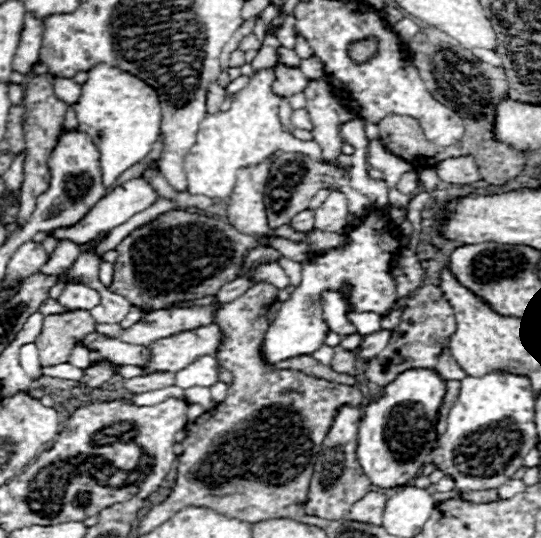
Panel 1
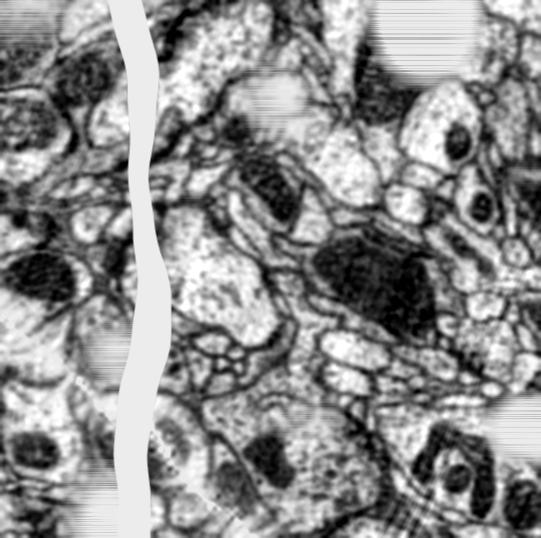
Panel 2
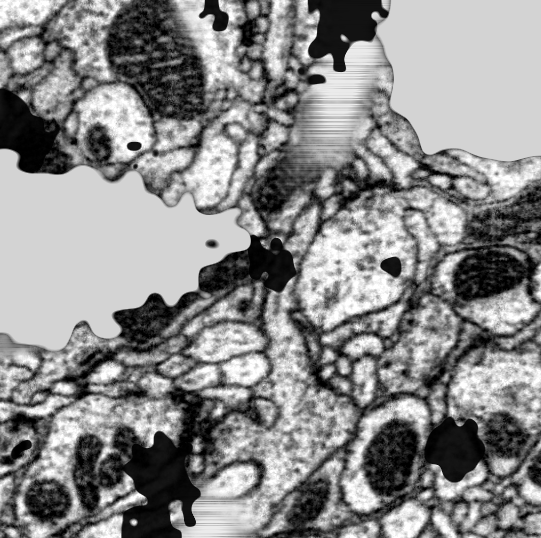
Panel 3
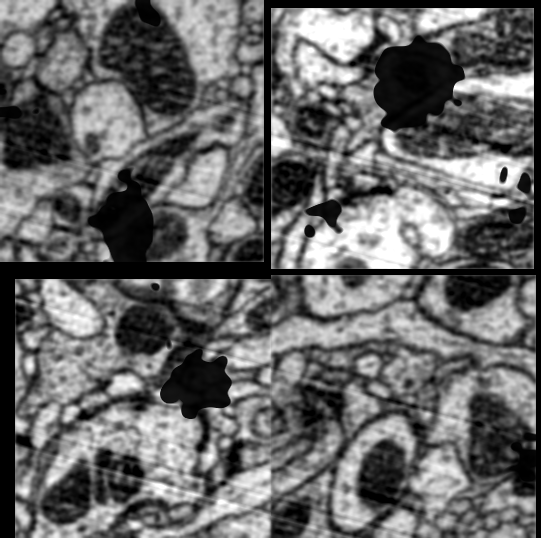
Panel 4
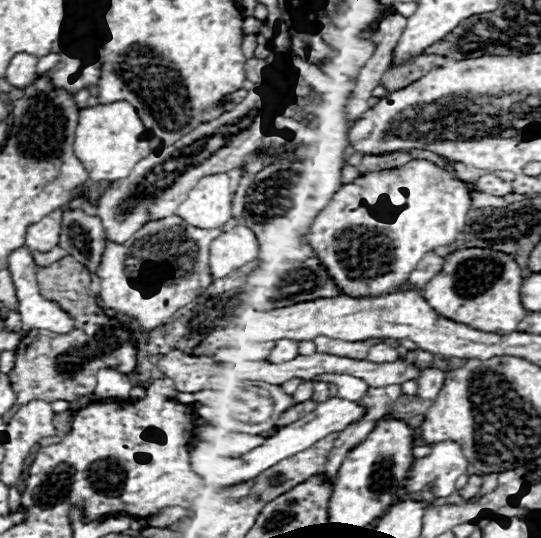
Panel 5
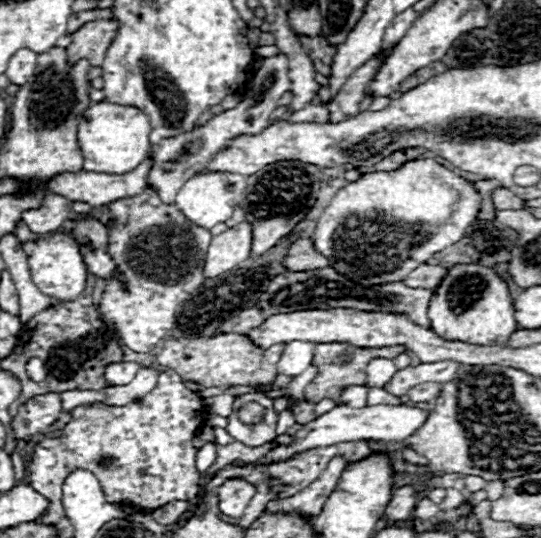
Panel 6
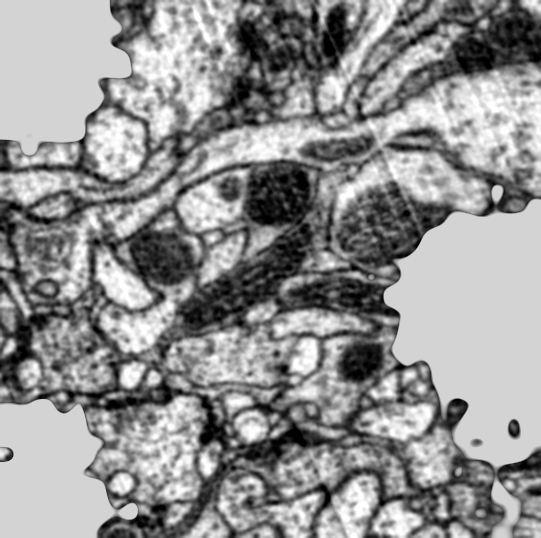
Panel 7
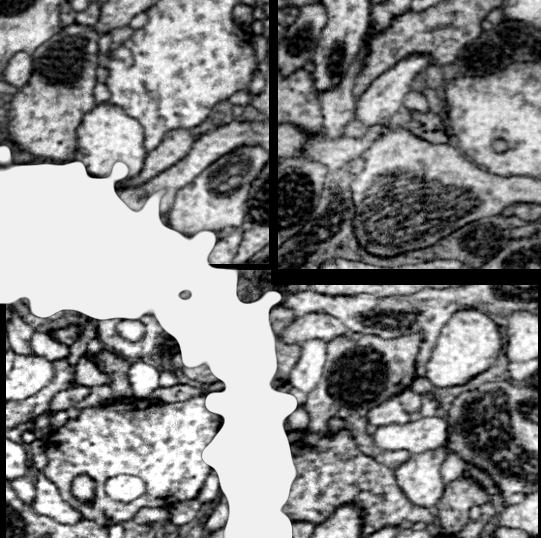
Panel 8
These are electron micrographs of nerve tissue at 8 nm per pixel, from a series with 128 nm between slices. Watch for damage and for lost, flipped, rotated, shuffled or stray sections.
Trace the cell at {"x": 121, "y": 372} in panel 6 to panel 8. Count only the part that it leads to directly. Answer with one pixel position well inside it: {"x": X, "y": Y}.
{"x": 143, "y": 378}

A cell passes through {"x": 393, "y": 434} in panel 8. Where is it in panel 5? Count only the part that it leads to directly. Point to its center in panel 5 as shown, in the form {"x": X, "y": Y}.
{"x": 331, "y": 417}

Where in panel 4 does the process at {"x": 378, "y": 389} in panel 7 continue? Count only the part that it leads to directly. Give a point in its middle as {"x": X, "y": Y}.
{"x": 370, "y": 365}

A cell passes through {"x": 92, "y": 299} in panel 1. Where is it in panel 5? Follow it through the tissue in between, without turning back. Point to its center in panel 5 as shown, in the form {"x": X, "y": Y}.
{"x": 37, "y": 313}

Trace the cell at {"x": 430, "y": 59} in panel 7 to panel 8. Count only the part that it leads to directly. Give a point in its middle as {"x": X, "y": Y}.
{"x": 387, "y": 95}

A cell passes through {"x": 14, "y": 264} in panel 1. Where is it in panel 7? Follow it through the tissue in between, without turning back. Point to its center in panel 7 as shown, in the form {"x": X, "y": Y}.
{"x": 53, "y": 208}

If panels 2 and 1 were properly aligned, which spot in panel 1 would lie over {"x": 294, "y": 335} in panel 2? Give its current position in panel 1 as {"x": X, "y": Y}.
{"x": 271, "y": 329}

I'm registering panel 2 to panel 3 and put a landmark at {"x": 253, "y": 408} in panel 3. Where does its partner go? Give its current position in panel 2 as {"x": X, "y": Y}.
{"x": 310, "y": 414}

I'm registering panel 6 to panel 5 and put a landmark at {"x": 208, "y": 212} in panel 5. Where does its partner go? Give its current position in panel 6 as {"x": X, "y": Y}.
{"x": 210, "y": 204}

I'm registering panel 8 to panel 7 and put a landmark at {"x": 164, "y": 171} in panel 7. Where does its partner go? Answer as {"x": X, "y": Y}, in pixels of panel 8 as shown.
{"x": 162, "y": 165}

